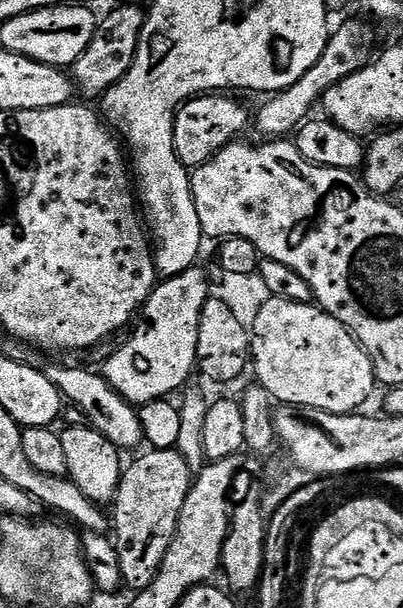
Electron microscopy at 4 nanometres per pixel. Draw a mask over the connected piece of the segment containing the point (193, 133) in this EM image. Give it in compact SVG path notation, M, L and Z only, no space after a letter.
M206 93L189 99L177 108L177 116L173 122L173 144L175 145L175 153L184 167L190 169L202 167L204 163L211 161L211 157L215 157L215 153L222 151L228 143L234 142L234 140L240 136L237 134L239 134L248 123L250 126L251 111L248 111L237 99L240 98L230 97L225 93Z

